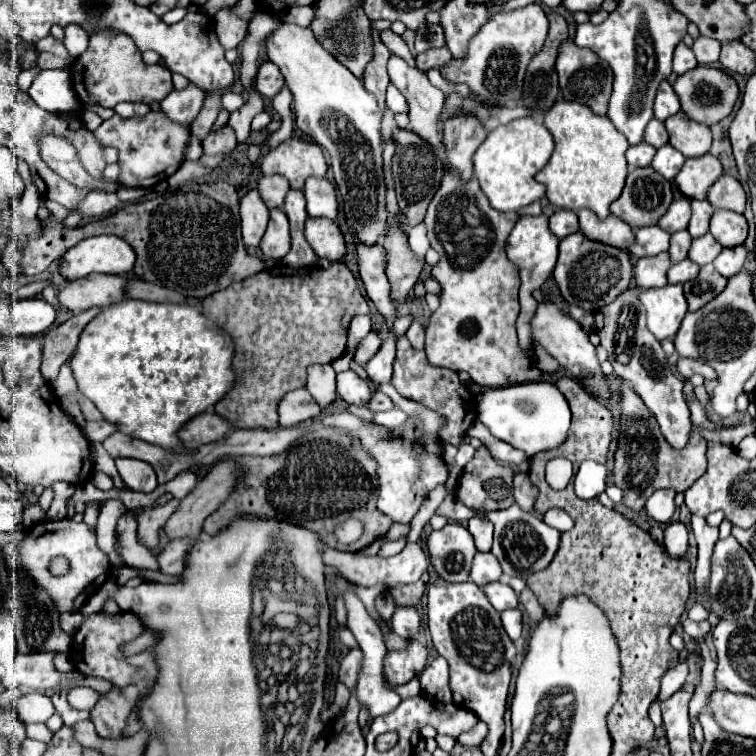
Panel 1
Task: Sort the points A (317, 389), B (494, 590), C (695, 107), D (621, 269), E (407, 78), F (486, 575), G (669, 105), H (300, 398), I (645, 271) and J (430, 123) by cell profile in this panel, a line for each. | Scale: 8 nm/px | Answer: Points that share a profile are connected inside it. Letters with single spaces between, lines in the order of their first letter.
A
B
C
D
E J
F
G
H
I

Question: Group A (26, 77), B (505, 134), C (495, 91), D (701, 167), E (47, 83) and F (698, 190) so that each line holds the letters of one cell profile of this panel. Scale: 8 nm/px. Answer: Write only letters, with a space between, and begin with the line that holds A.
A
B
C
D F
E

